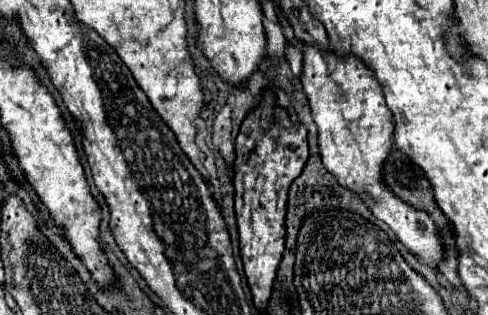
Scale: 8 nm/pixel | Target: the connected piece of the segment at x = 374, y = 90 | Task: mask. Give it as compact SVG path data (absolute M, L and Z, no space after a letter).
M303 44L301 50L303 70L299 80L319 128L319 150L325 170L335 176L339 186L355 192L367 204L371 214L383 220L395 232L399 242L421 260L421 264L437 268L445 258L437 224L427 212L397 198L383 182L383 166L393 152L395 122L373 70L351 54L337 56L333 50L325 52L311 44Z

